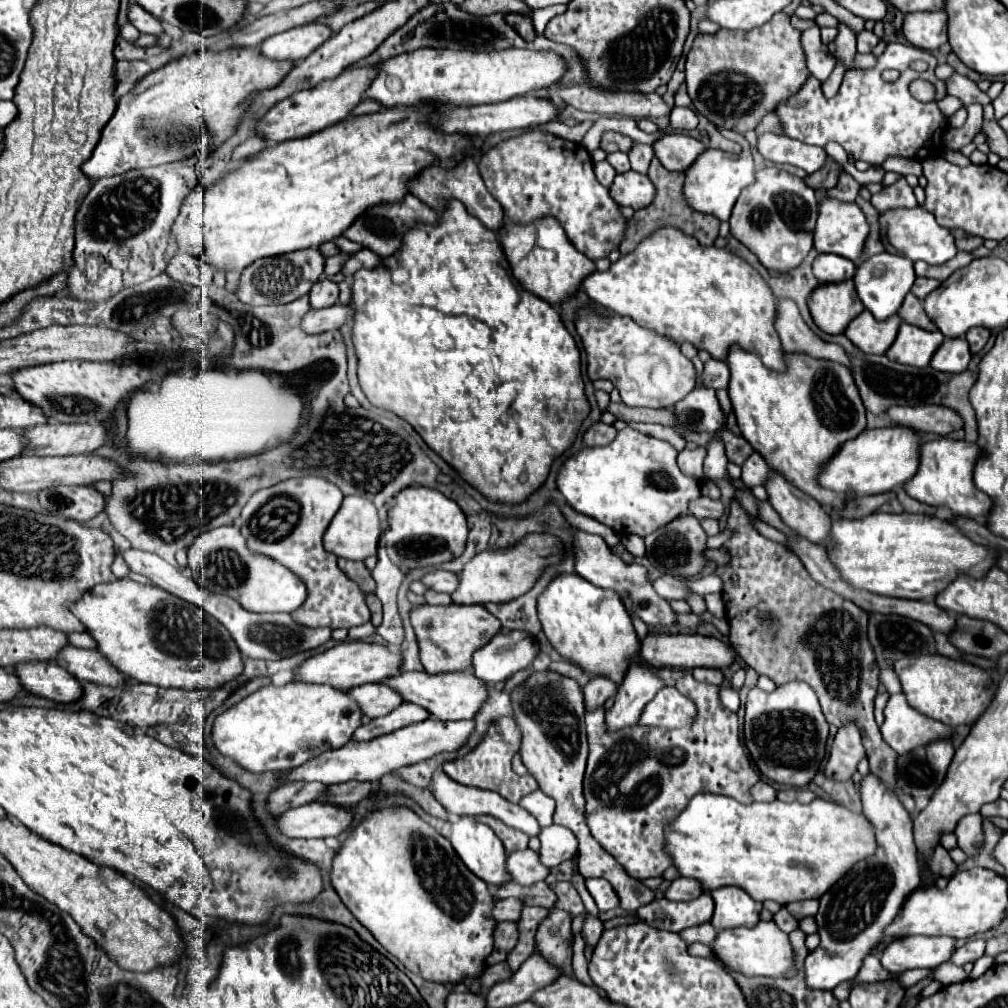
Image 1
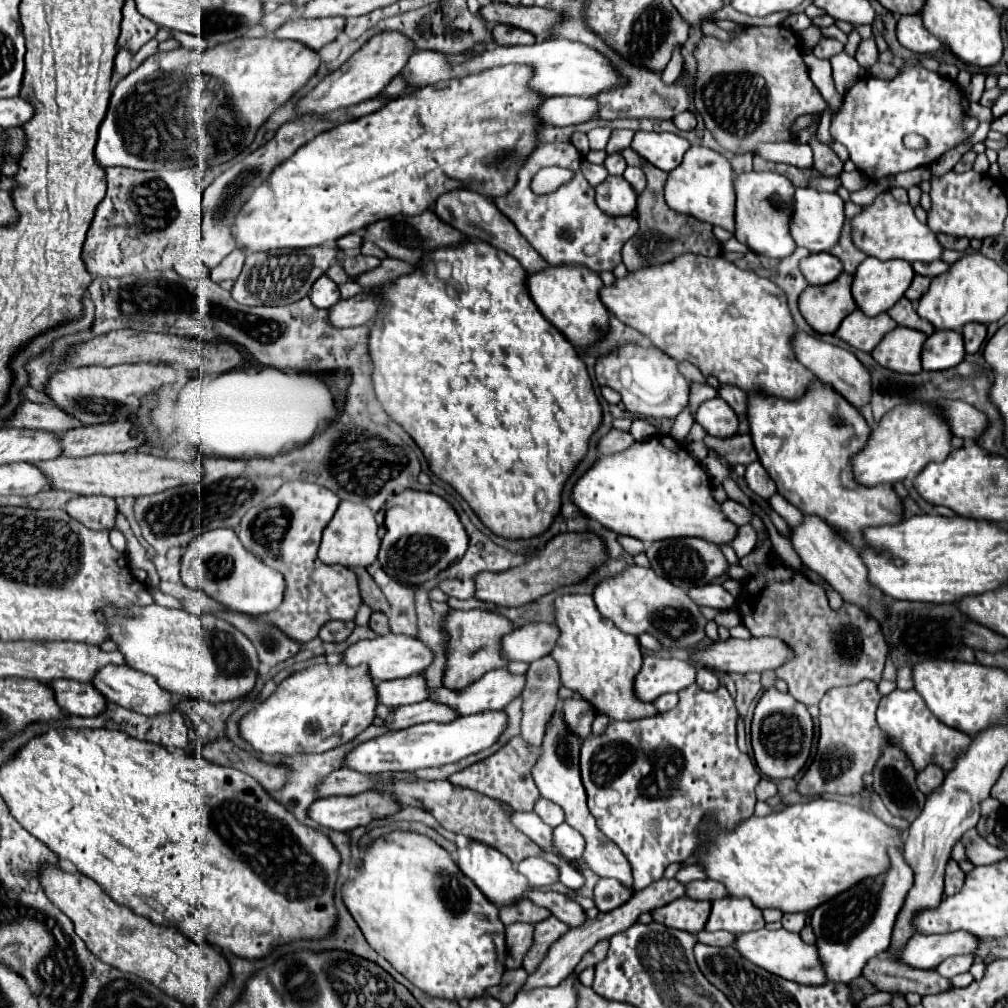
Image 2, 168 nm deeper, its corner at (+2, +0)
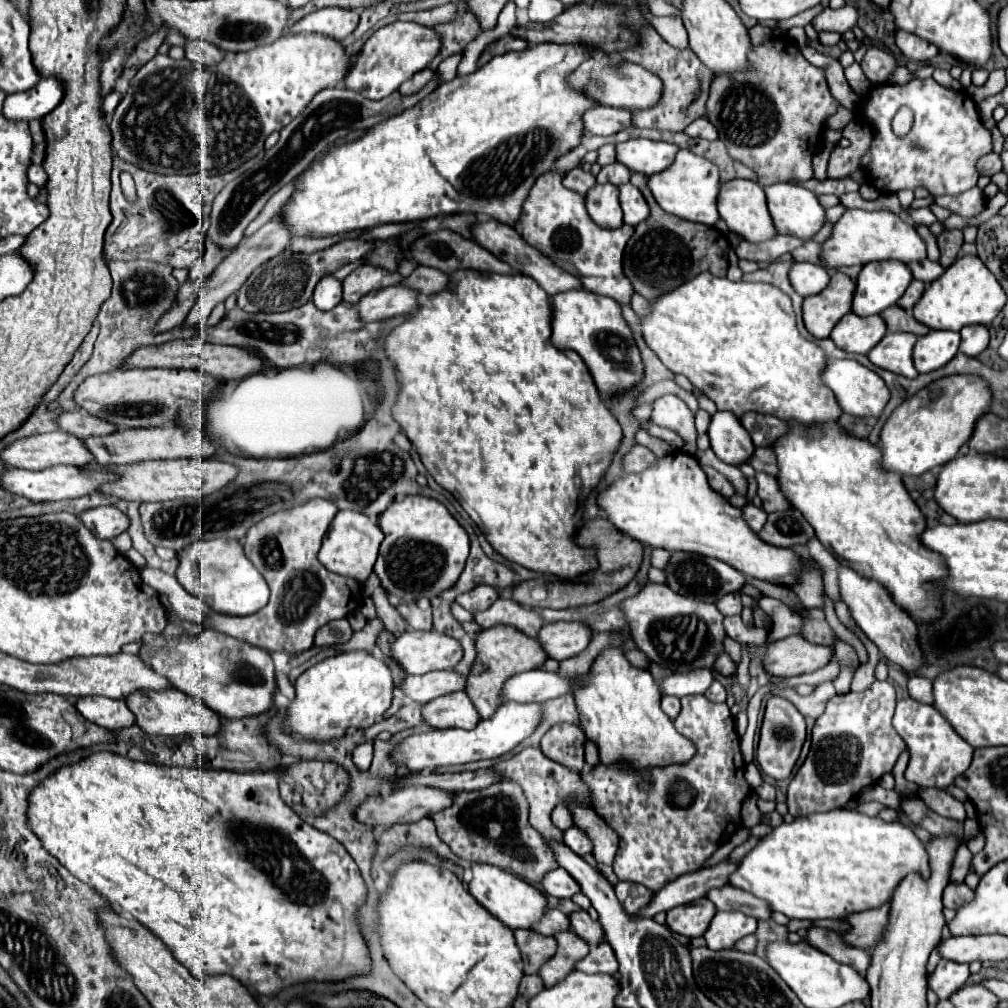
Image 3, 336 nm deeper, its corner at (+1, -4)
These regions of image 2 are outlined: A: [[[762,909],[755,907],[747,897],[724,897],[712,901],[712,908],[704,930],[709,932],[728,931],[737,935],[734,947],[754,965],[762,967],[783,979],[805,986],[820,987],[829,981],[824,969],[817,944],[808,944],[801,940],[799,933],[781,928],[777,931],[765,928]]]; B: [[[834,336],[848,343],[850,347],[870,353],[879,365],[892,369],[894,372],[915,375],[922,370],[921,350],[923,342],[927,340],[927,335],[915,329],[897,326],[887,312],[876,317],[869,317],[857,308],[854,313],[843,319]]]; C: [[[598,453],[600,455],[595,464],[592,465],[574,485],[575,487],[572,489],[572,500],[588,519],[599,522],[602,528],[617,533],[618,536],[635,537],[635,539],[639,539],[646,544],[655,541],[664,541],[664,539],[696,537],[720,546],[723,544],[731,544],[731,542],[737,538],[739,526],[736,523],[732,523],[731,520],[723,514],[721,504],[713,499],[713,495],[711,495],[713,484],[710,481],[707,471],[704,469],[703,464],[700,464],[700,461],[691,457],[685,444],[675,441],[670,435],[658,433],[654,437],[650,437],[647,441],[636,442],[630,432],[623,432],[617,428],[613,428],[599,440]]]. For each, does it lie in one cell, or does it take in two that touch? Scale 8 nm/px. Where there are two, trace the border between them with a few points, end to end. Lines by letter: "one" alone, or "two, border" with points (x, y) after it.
A: two, border (764, 928), (742, 932), (737, 936)
B: two, border (897, 326), (883, 338), (870, 352)
C: two, border (636, 443), (630, 444), (618, 453), (599, 455)

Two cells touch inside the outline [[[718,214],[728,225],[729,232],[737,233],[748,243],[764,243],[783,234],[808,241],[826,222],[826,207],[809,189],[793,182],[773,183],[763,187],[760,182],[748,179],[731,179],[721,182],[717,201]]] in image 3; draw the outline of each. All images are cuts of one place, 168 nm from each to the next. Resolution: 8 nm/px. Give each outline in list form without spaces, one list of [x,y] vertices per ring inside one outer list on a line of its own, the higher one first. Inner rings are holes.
[[[731,179],[721,182],[717,205],[718,214],[728,225],[729,232],[737,233],[748,243],[764,243],[779,235],[769,213],[764,187],[760,182],[748,179]]]
[[[793,182],[773,183],[764,187],[769,213],[779,234],[792,236],[801,241],[812,239],[826,222],[826,207],[809,189]]]

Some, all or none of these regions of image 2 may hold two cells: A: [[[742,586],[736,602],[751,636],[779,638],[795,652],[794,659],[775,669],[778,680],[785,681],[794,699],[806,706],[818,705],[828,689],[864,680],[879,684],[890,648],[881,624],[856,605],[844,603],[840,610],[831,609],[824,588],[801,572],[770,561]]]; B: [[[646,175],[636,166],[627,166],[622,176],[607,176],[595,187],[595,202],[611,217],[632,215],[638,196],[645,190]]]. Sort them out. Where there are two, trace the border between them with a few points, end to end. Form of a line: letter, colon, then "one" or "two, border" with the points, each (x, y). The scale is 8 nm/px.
A: one
B: two, border (622, 176), (630, 186), (637, 196)

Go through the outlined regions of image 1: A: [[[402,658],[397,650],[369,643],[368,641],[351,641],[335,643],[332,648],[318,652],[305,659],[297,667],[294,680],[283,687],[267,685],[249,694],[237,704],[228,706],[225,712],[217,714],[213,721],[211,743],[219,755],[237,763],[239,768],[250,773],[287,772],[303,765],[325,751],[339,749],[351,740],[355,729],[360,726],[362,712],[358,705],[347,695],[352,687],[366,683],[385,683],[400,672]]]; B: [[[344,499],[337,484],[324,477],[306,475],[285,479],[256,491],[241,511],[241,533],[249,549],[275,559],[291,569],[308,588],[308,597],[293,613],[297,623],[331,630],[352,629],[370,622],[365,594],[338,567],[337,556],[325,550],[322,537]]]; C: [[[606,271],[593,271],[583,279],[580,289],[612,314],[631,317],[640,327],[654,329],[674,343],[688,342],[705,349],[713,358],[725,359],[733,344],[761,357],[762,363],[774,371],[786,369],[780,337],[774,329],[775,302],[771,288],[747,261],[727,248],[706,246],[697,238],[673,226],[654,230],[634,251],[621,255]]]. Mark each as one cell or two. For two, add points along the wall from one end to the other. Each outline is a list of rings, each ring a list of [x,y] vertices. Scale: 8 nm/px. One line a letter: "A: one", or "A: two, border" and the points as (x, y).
A: two, border (294, 680), (299, 680), (303, 683), (326, 684), (329, 687), (342, 689), (345, 692)
B: one
C: one

